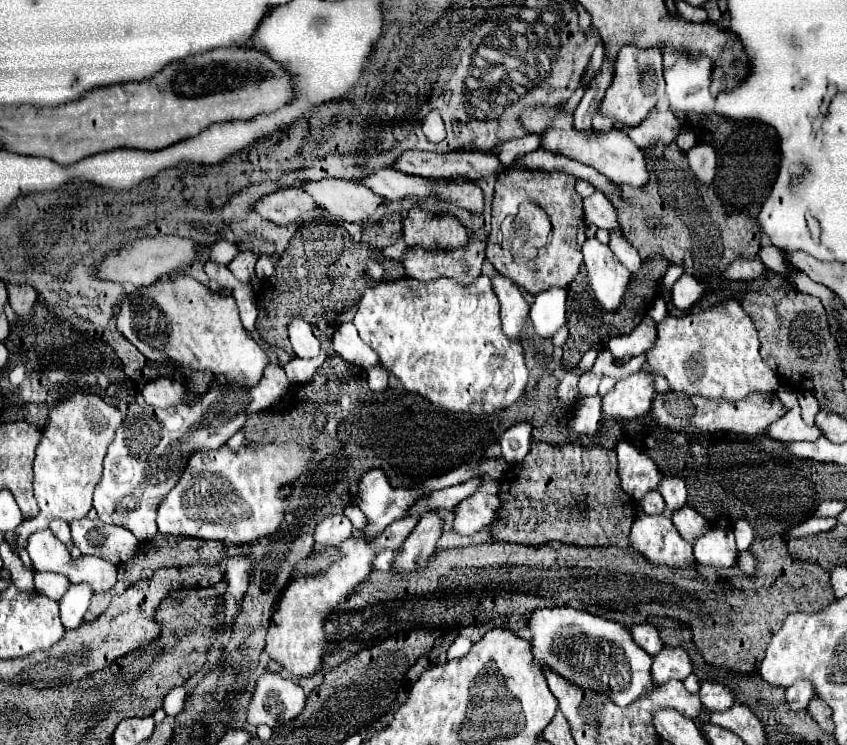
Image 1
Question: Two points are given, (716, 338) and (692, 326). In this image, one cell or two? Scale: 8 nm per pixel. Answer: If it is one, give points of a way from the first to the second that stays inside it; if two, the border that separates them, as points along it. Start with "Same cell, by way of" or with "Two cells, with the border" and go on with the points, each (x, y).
Same cell, by way of (703, 336)

